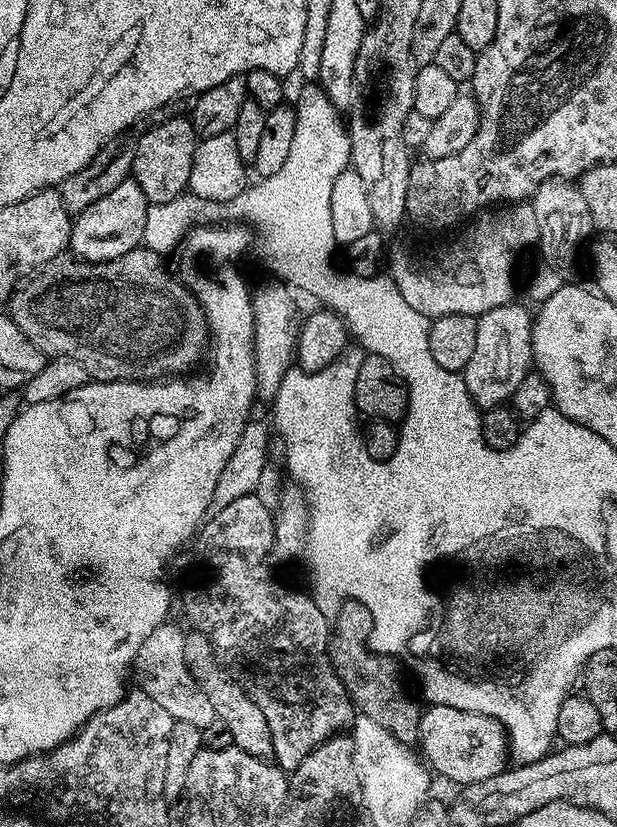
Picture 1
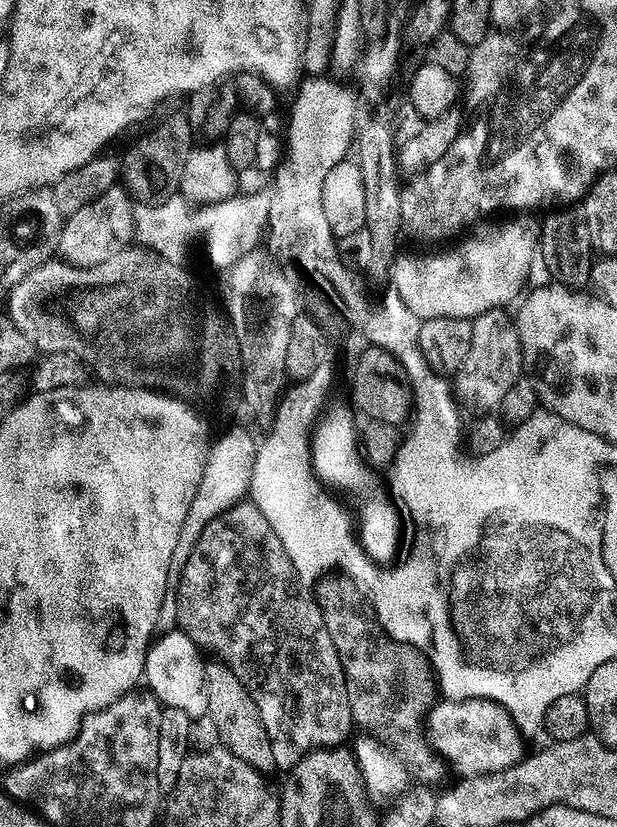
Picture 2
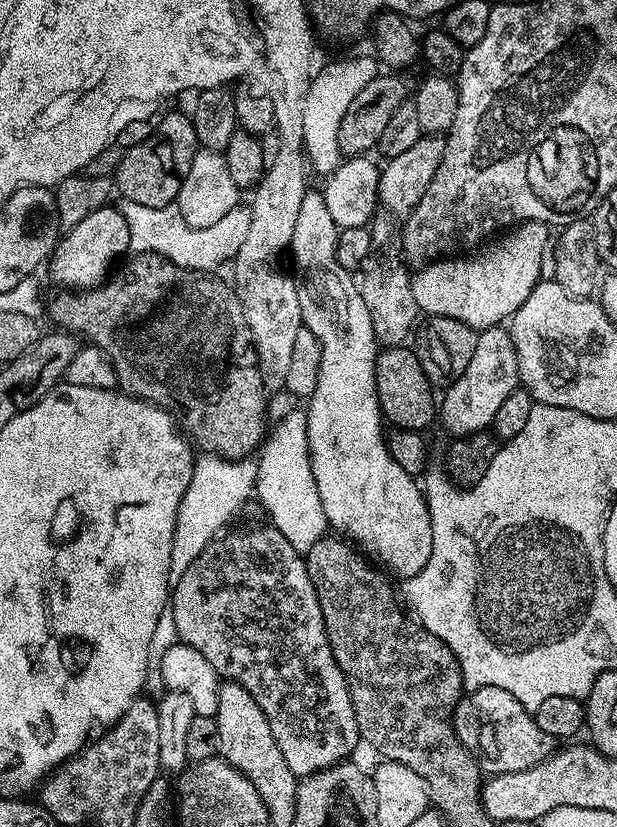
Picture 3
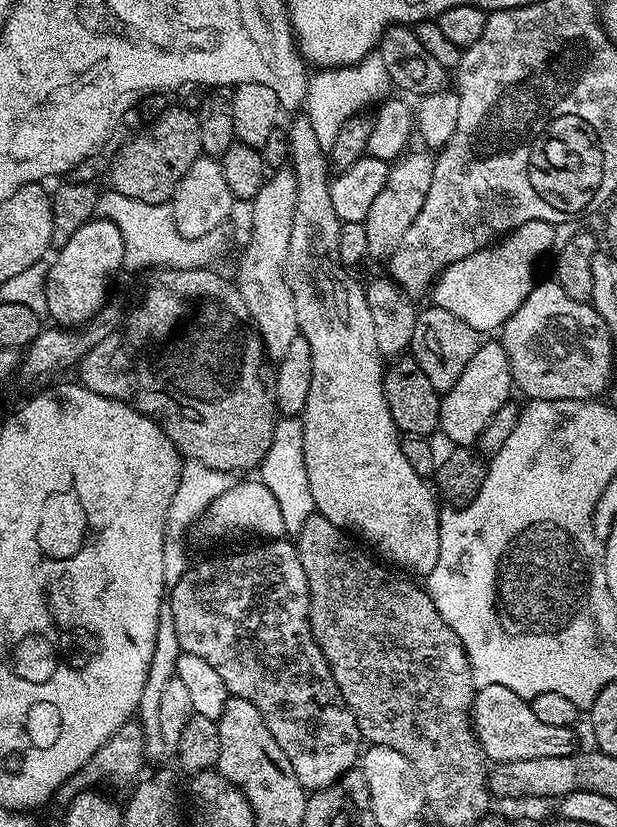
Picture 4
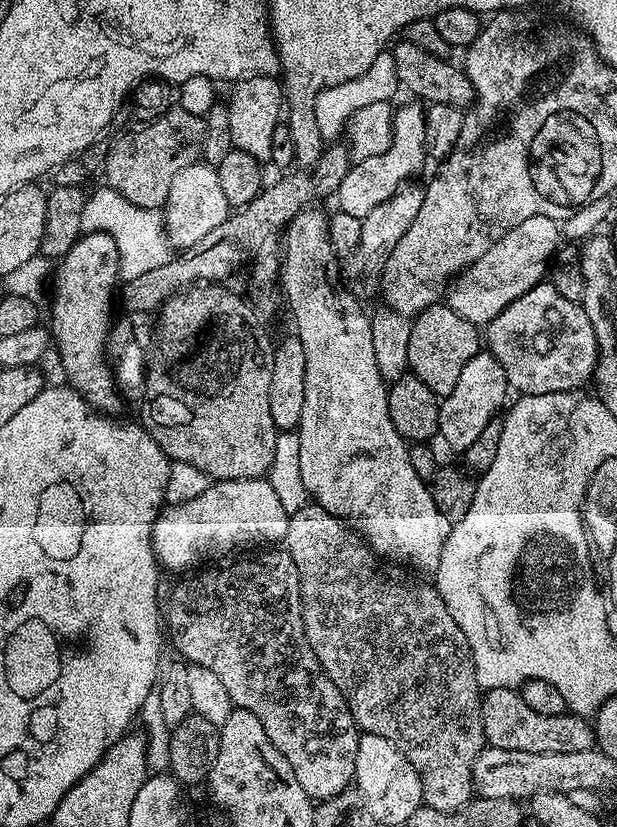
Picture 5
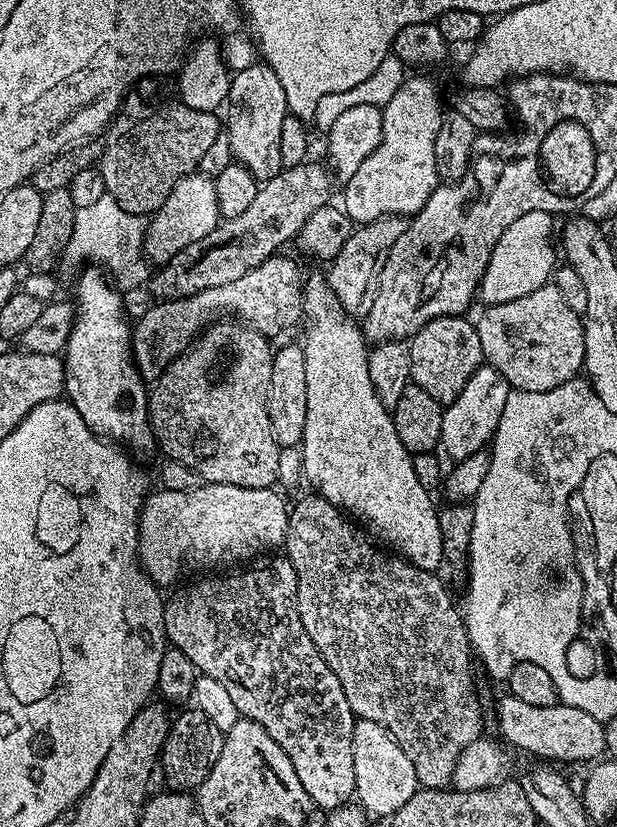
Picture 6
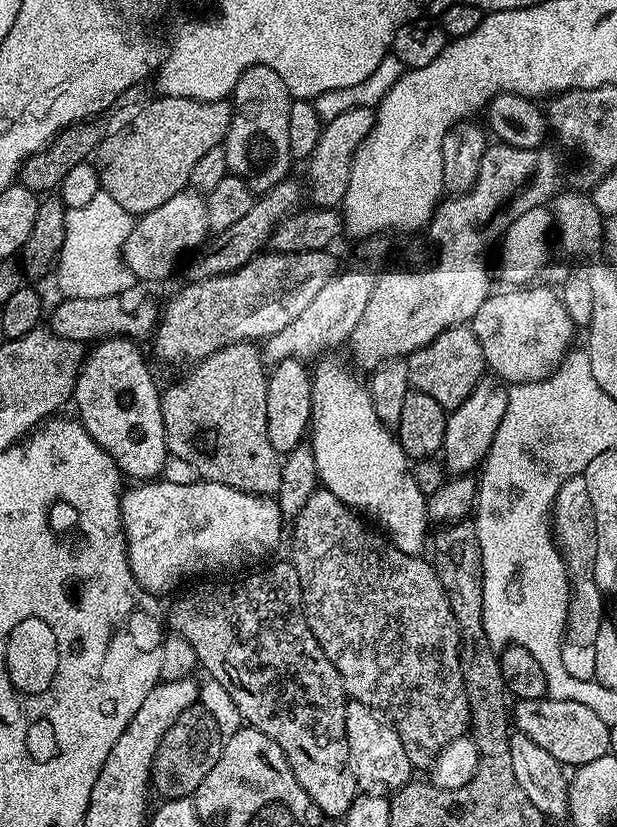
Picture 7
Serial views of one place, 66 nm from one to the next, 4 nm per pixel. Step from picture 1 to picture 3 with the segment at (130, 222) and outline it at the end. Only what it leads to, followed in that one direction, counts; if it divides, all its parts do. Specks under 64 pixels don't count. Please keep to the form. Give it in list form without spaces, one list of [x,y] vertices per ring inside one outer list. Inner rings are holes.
[[[116,206],[94,210],[94,214],[82,218],[78,226],[67,229],[65,236],[68,237],[65,240],[63,237],[52,251],[50,265],[52,264],[53,282],[68,290],[97,287],[109,275],[113,265],[129,251],[130,230],[126,230],[126,218],[122,218],[120,209]]]

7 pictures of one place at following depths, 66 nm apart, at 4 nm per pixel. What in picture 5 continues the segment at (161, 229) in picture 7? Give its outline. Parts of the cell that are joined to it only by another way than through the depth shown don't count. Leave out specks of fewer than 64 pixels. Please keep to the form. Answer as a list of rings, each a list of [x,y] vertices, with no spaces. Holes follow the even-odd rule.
[[[203,162],[186,166],[186,170],[180,171],[174,177],[174,183],[170,185],[170,194],[162,211],[168,242],[176,250],[194,246],[214,227],[221,226],[230,215],[230,209],[226,198],[222,195],[215,167]]]

